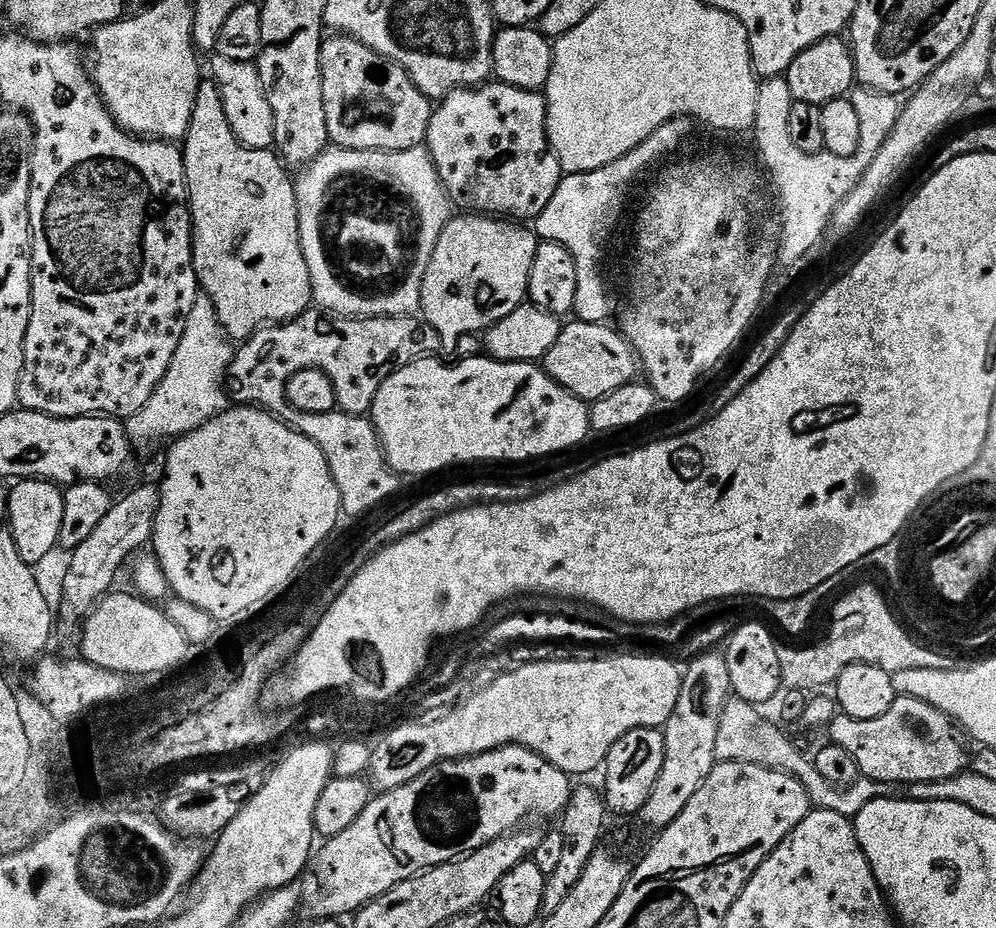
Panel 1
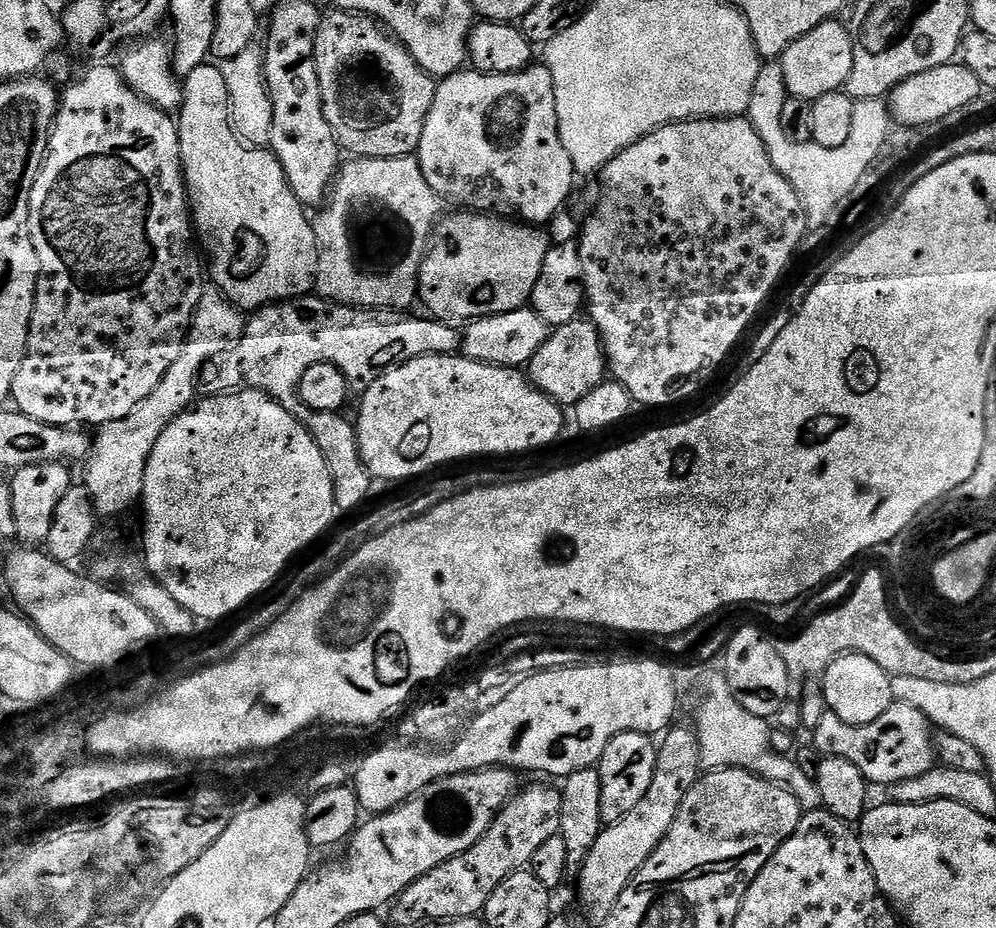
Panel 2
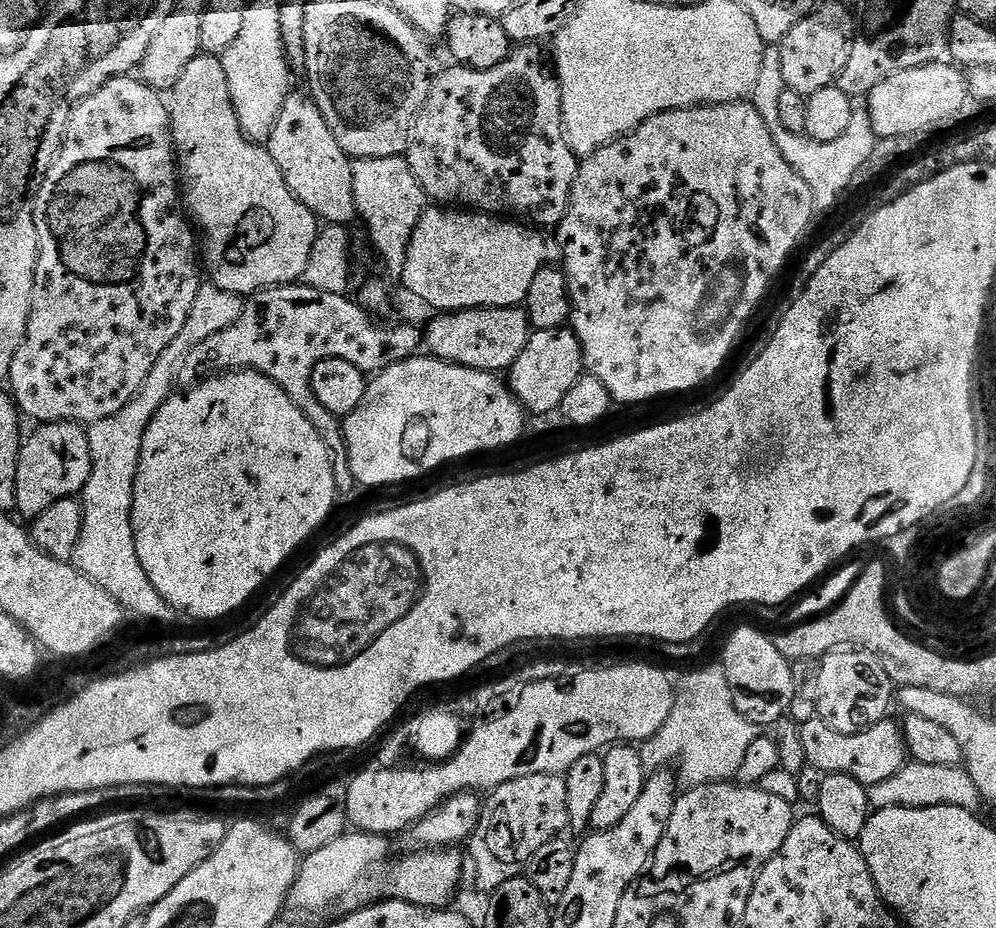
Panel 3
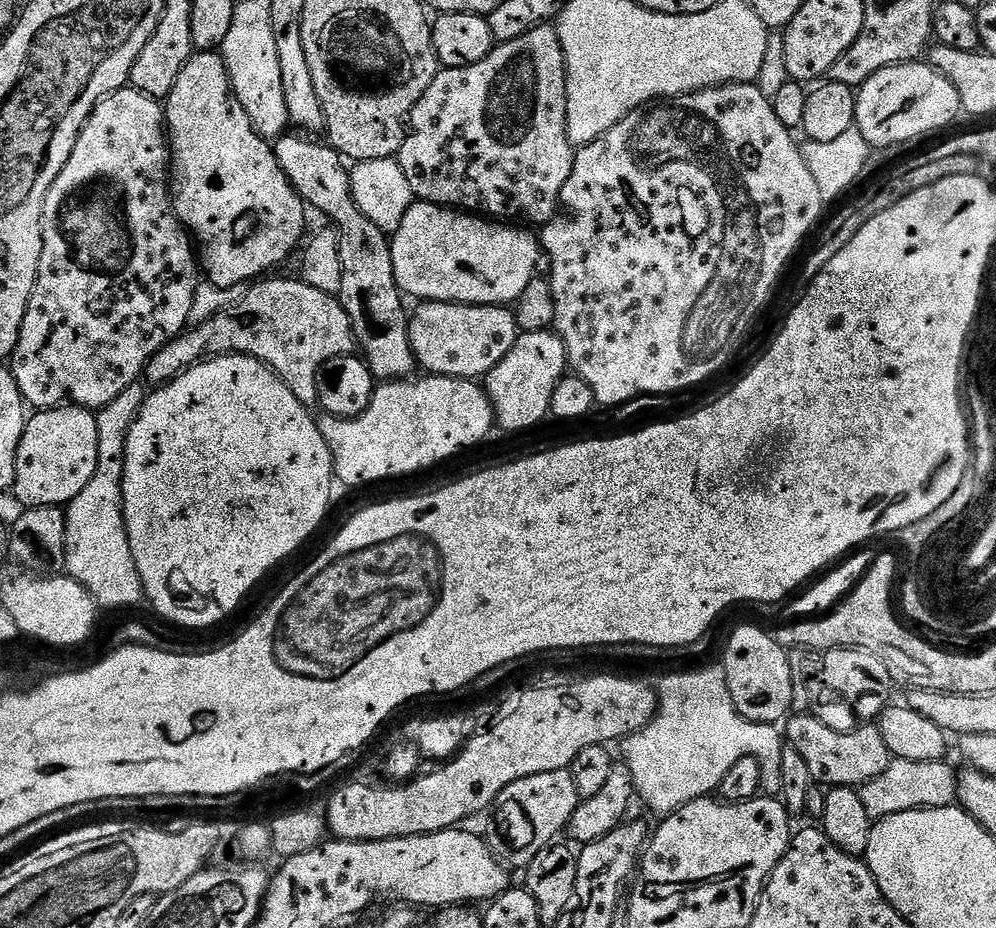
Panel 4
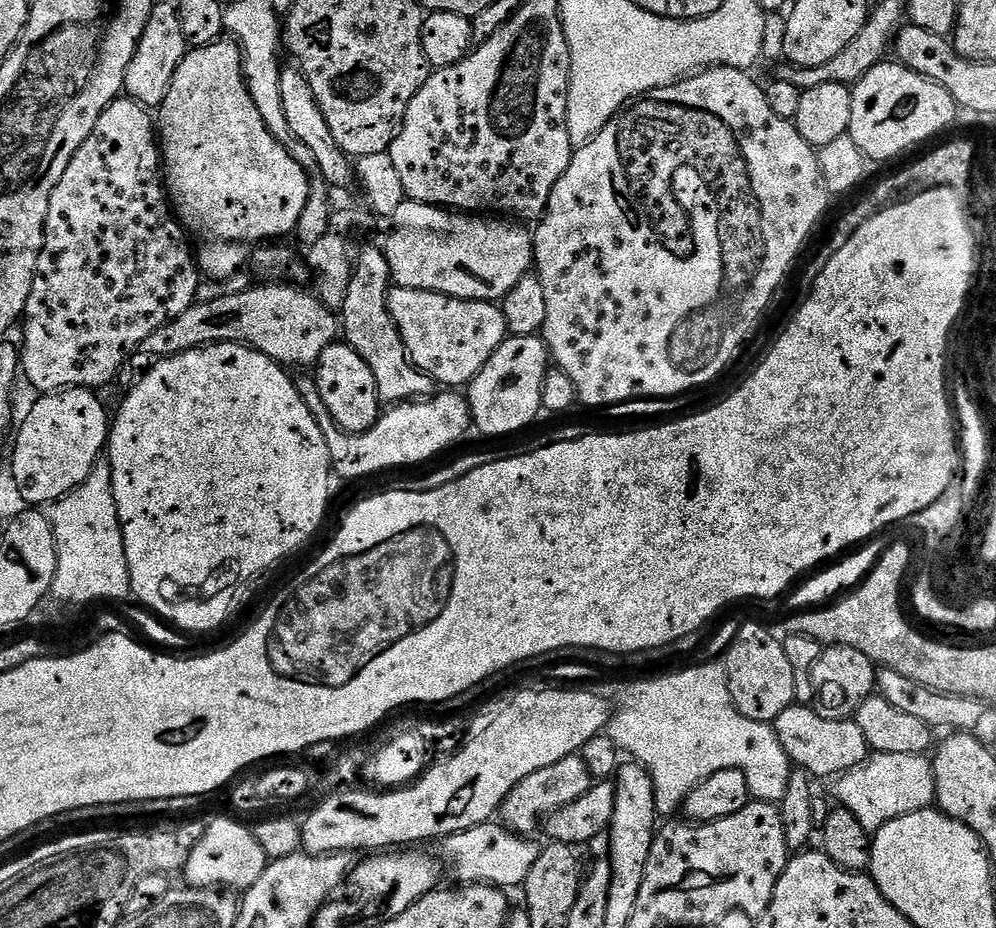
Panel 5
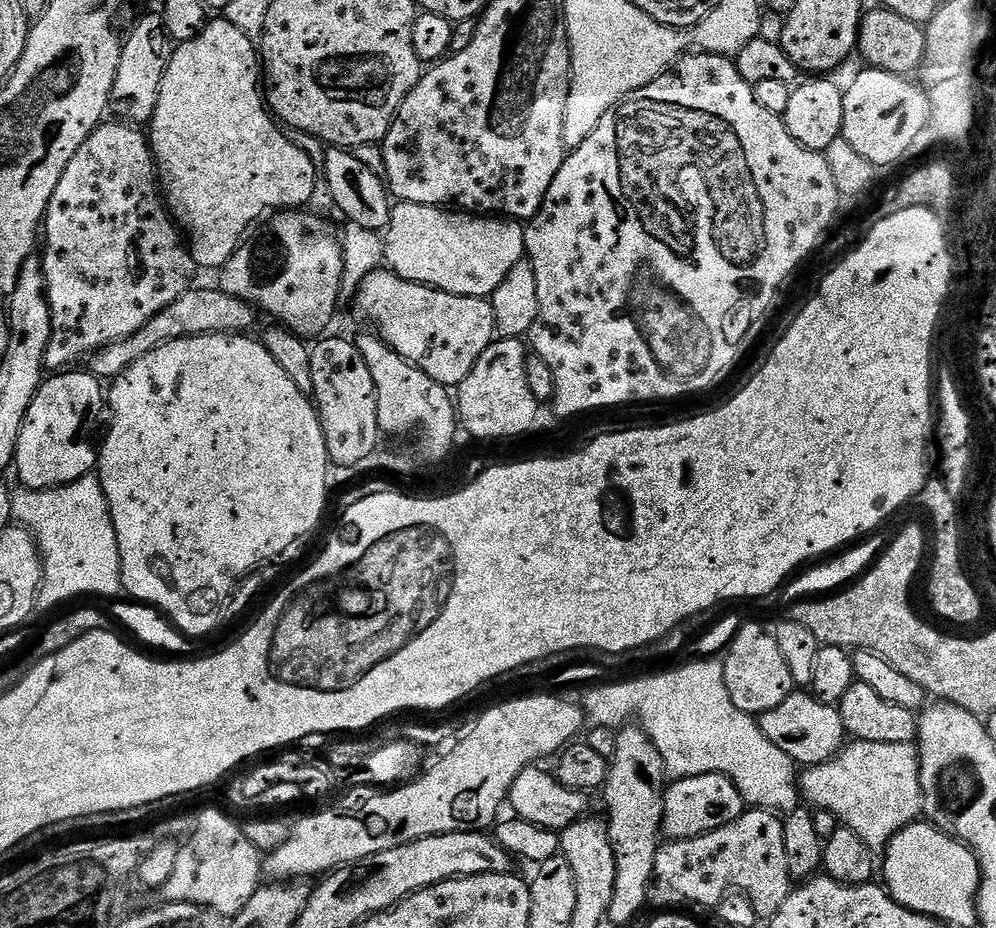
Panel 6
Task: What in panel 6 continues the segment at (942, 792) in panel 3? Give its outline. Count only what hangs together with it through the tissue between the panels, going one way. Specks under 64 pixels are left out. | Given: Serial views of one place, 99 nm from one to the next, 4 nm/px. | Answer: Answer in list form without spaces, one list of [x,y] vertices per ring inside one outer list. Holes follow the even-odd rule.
[[[856,740],[841,748],[833,760],[811,765],[805,772],[808,773],[805,776],[803,773],[798,780],[803,799],[809,800],[807,803],[813,809],[832,812],[843,827],[854,830],[854,834],[858,834],[858,838],[862,838],[862,842],[866,842],[866,846],[873,850],[883,849],[907,824],[917,823],[924,806],[920,781],[920,749],[913,743]]]

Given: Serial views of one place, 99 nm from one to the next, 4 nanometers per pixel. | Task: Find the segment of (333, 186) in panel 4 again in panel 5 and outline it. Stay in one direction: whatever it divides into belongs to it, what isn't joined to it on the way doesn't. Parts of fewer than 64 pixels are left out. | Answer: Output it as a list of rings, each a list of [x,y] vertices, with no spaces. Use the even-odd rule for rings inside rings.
[[[379,247],[364,248],[355,253],[349,288],[344,293],[342,309],[342,336],[355,352],[362,354],[362,362],[370,366],[378,394],[385,405],[395,406],[417,398],[427,398],[437,391],[438,385],[421,372],[408,358],[408,351],[400,337],[398,326],[388,309],[388,293],[393,287],[388,259]]]

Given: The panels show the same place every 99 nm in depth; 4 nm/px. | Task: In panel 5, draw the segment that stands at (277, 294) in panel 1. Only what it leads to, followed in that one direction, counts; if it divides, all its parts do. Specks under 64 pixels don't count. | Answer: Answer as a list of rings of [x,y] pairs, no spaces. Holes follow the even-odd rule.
[[[221,38],[213,42],[213,44],[207,44],[206,46],[202,46],[201,48],[192,48],[191,50],[185,52],[184,57],[182,58],[182,62],[178,66],[178,70],[176,71],[174,78],[170,82],[170,90],[166,94],[164,103],[161,104],[158,109],[158,140],[162,145],[162,179],[166,185],[168,198],[174,209],[174,215],[193,237],[195,237],[194,235],[196,235],[197,238],[200,239],[202,243],[204,243],[201,248],[198,248],[198,267],[201,273],[203,273],[203,275],[207,277],[209,281],[215,282],[218,280],[228,280],[233,276],[233,274],[241,271],[241,269],[245,267],[244,263],[246,263],[247,260],[249,263],[250,257],[253,255],[253,246],[260,246],[265,242],[276,242],[279,241],[276,240],[279,238],[279,236],[289,235],[289,237],[291,237],[293,233],[295,233],[296,227],[298,226],[298,220],[302,215],[302,210],[304,210],[306,207],[307,196],[310,194],[310,186],[308,185],[307,174],[304,171],[304,165],[299,164],[298,162],[294,162],[294,158],[288,151],[285,150],[283,146],[281,146],[281,144],[278,142],[278,138],[274,138],[274,134],[270,134],[270,130],[266,130],[266,122],[262,122],[262,114],[258,114],[258,106],[254,106],[254,98],[250,98],[250,94],[248,93],[248,87],[246,86],[246,82],[244,81],[244,59],[242,59],[240,56],[240,45],[235,39]]]

